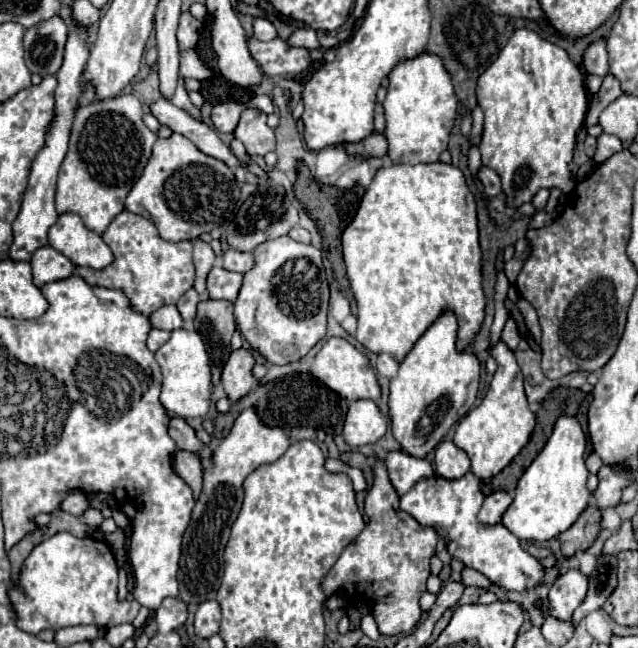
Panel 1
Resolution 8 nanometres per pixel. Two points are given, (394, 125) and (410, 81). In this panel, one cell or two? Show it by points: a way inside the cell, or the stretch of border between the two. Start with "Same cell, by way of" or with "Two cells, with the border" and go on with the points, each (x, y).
Same cell, by way of (396, 113)

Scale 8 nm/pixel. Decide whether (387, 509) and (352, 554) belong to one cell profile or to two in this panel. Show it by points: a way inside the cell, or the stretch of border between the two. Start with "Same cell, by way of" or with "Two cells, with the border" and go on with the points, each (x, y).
Same cell, by way of (383, 541)

